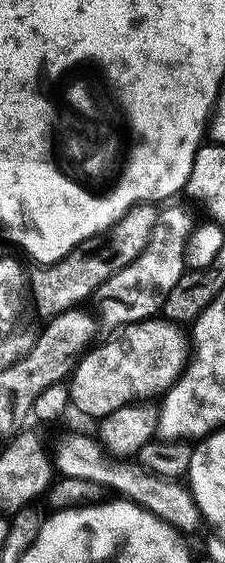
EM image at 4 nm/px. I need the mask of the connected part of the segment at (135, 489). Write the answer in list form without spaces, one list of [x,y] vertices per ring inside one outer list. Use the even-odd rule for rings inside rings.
[[[68,434],[61,438],[56,452],[52,456],[53,465],[61,477],[93,480],[102,484],[106,490],[112,487],[120,492],[121,497],[143,506],[152,514],[158,515],[166,523],[170,523],[182,534],[194,531],[202,524],[200,509],[192,498],[187,485],[177,479],[156,476],[134,460],[115,459],[109,456],[99,441],[92,435]]]

